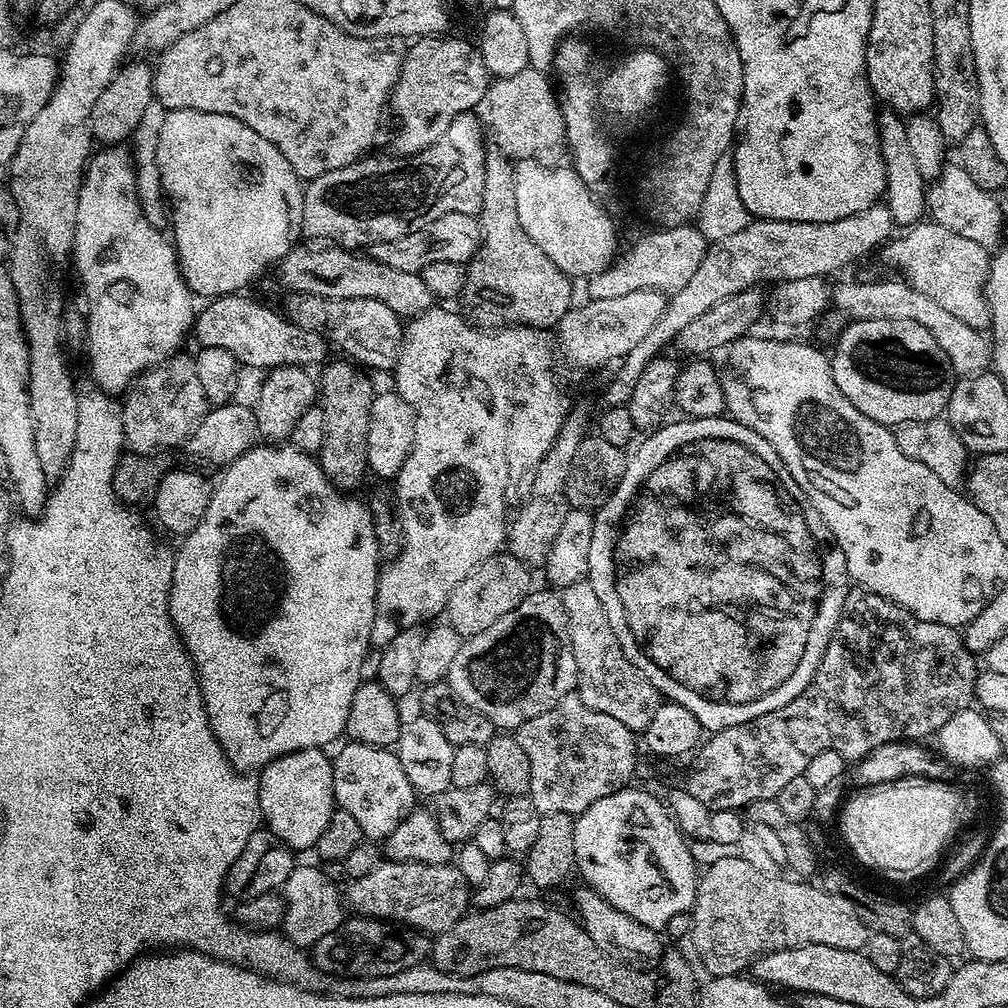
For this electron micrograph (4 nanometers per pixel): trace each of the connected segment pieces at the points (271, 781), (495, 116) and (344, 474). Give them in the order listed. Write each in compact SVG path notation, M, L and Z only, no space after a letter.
M307 748L271 760L259 773L260 814L268 831L297 853L315 849L337 802L333 761L324 748Z
M531 66L518 70L518 74L510 74L493 79L489 83L486 94L482 98L478 109L478 115L487 131L490 133L495 147L503 156L507 156L513 162L521 160L533 160L536 164L556 166L565 159L568 148L568 135L564 125L564 115L560 109L560 100L552 93L552 84L549 77Z
M329 359L323 365L324 373L318 376L318 404L326 414L326 438L324 447L318 453L318 463L329 480L341 490L356 490L363 478L364 472L369 471L368 466L368 435L370 434L370 418L372 417L372 402L374 391L372 384L363 376L365 373L351 359Z

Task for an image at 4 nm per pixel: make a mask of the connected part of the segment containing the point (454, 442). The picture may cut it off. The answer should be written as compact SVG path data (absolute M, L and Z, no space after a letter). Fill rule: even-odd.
M433 306L427 308L422 315L413 316L403 325L404 337L400 339L400 353L396 359L396 366L394 369L394 375L396 375L396 384L394 384L394 391L400 395L400 397L412 408L412 413L416 415L416 429L414 430L414 442L412 443L412 449L410 454L406 458L406 462L400 468L400 472L394 477L394 499L396 502L396 515L400 521L400 534L402 537L402 543L400 545L400 552L396 555L395 560L389 560L380 569L380 577L378 578L378 586L376 587L376 609L374 610L374 626L370 626L370 638L372 644L376 646L383 646L390 642L390 638L398 638L398 634L402 634L402 630L407 628L415 628L423 625L423 620L431 621L433 618L439 617L441 613L445 611L447 606L447 600L454 593L454 588L458 586L460 582L467 575L475 569L480 563L485 562L492 555L499 553L501 549L505 547L506 537L508 534L508 525L510 523L510 508L508 512L508 491L512 488L512 464L520 463L524 464L527 460L531 462L538 462L546 455L550 450L552 443L548 440L548 375L554 371L554 365L552 365L552 348L554 352L554 344L550 339L547 331L538 328L526 328L523 326L513 326L510 328L501 328L496 331L481 330L473 326L459 311L447 312L447 307Z

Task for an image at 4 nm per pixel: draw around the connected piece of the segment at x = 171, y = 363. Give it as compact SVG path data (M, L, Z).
M191 355L169 356L155 368L141 372L132 381L122 400L120 421L124 431L124 442L129 452L158 452L176 450L202 422L208 413L209 402L206 390L198 379L198 366Z

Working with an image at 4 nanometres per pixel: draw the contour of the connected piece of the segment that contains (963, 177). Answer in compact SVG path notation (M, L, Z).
M948 162L939 178L931 181L928 188L927 215L935 223L946 226L946 230L954 230L954 234L962 234L962 238L970 238L970 242L978 242L978 246L992 250L1004 236L1004 212L996 198L978 186L959 162Z

